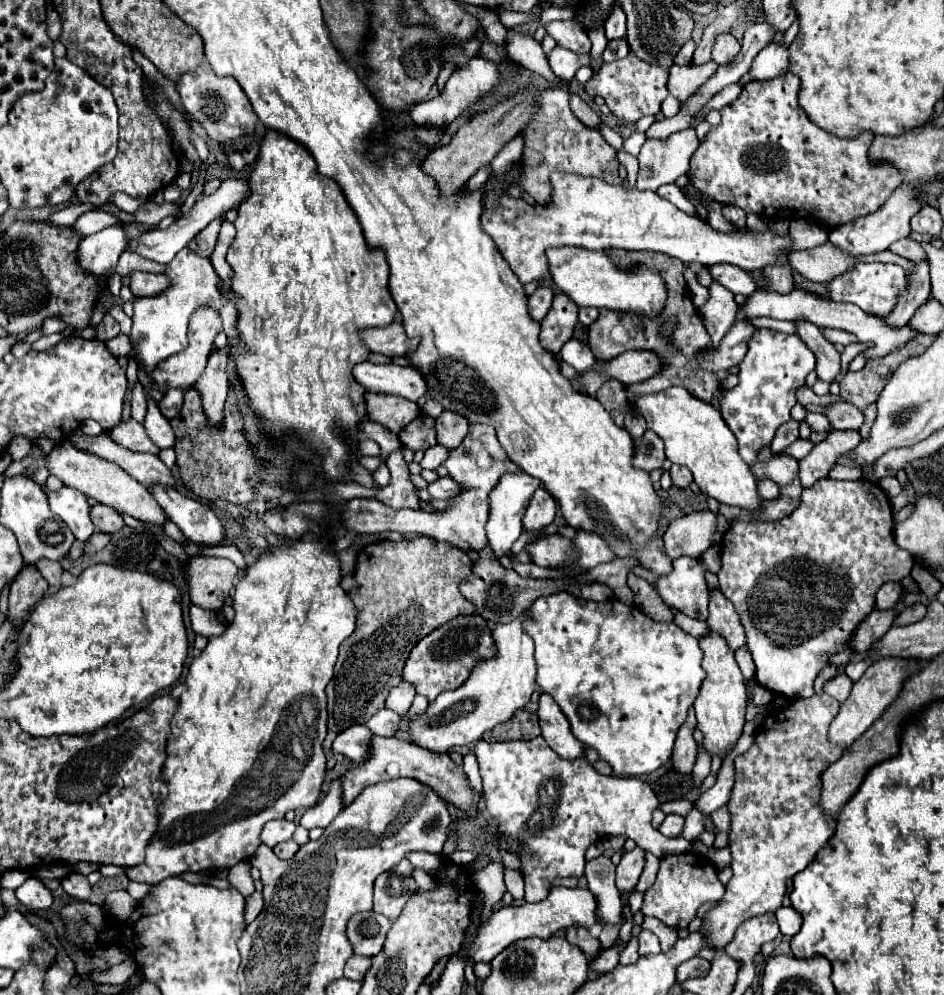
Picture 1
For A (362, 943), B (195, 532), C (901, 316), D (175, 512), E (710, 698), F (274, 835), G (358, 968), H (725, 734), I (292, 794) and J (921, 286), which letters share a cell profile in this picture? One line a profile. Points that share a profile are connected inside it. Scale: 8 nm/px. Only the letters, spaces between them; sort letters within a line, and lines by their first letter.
A
B D
C J
E H
F
G
I

